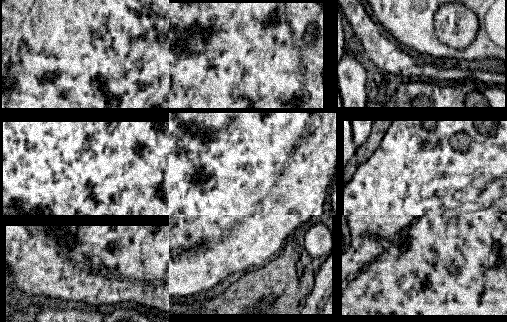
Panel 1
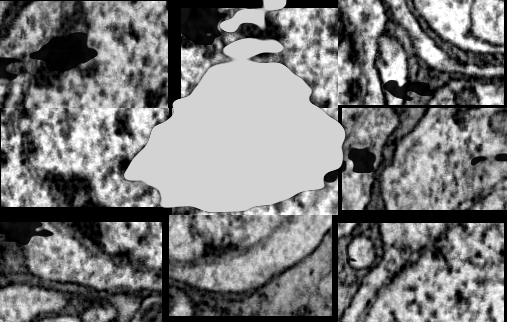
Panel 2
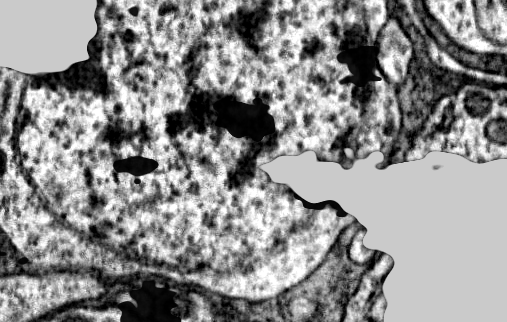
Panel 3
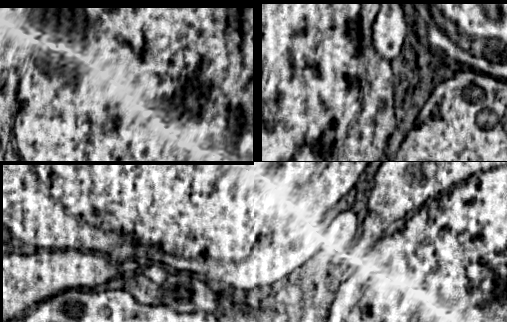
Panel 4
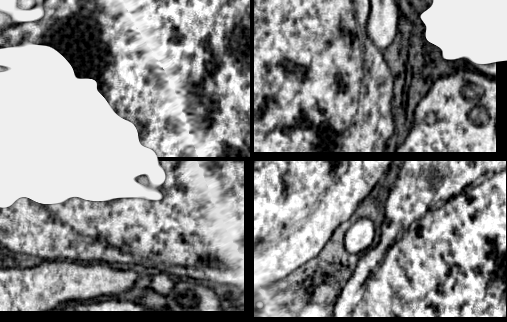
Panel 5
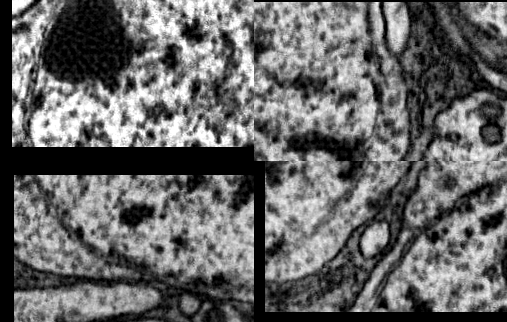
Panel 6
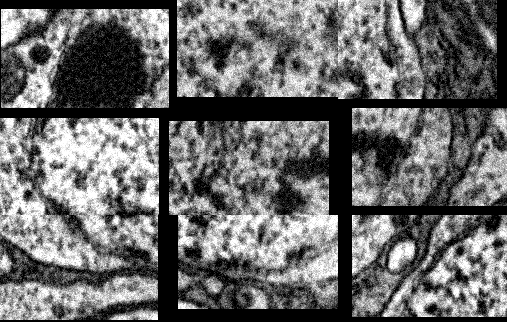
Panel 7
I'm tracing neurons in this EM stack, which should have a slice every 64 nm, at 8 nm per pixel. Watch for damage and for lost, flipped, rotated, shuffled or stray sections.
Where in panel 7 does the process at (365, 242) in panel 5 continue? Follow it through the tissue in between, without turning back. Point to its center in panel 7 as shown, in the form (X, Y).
(403, 251)

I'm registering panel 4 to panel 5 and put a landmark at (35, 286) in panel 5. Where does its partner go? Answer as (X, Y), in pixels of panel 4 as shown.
(36, 273)

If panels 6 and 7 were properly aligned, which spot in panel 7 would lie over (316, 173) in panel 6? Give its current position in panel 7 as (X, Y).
(320, 204)

